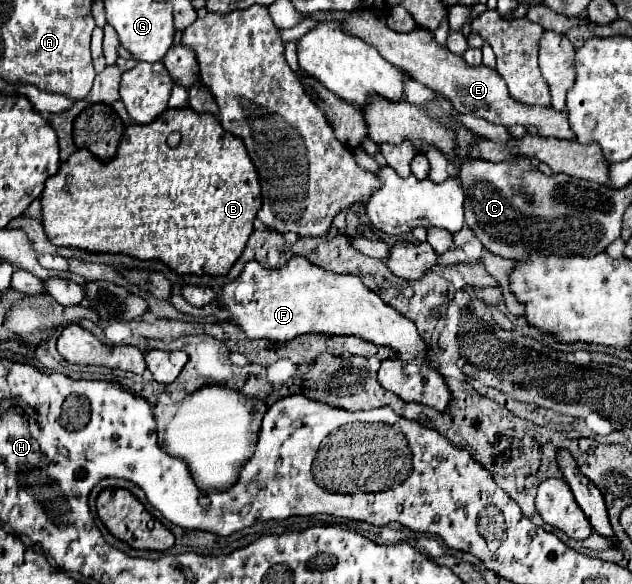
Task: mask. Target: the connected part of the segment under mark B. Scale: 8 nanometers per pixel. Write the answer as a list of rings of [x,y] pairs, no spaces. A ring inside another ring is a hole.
[[[168,108],[168,110],[164,110],[164,114],[160,114],[160,118],[156,118],[150,124],[130,124],[124,130],[124,138],[118,146],[116,158],[112,158],[110,162],[100,164],[96,158],[92,158],[92,154],[88,154],[88,150],[78,150],[66,162],[62,162],[60,172],[46,180],[46,186],[42,192],[42,222],[48,232],[48,238],[52,238],[52,242],[56,242],[56,246],[74,246],[74,248],[82,248],[82,250],[90,250],[90,252],[122,252],[122,254],[128,254],[128,256],[134,256],[140,260],[158,258],[178,274],[218,276],[218,274],[228,274],[232,264],[240,258],[240,254],[254,230],[252,224],[256,220],[260,206],[262,206],[260,182],[258,182],[256,168],[252,166],[252,160],[248,158],[248,152],[244,150],[244,142],[240,142],[240,138],[236,138],[234,134],[224,132],[214,114],[208,114],[208,112],[200,114],[192,108]],[[170,132],[180,132],[180,136],[182,136],[182,140],[176,148],[170,148],[166,142]]]

